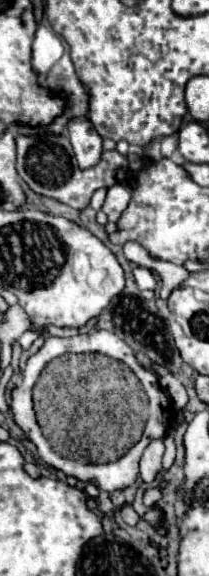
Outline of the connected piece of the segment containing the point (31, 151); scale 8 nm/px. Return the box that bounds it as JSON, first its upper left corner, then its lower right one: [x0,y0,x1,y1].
[17,135,129,209]

